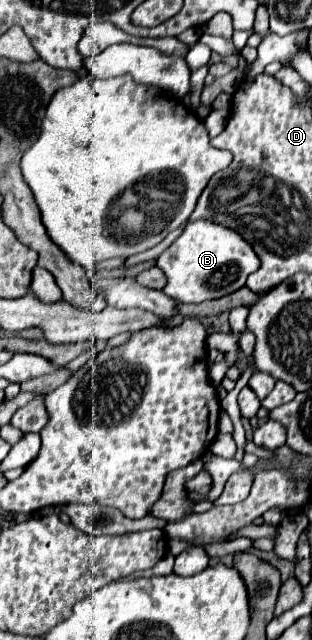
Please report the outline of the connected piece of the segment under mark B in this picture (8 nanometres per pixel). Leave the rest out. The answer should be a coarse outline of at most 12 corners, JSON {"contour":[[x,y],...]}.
{"contour":[[188,224],[160,254],[178,302],[228,296],[258,270],[236,232]]}

